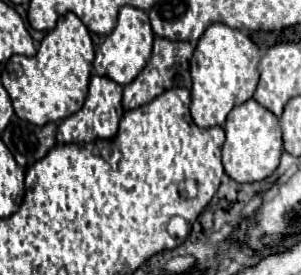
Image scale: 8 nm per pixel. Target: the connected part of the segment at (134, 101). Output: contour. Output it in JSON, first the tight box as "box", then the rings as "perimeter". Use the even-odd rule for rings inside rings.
{"box":[123,37,193,109],"perimeter":[[[163,37],[154,39],[151,59],[147,61],[145,69],[129,83],[125,85],[123,91],[123,109],[135,109],[141,107],[149,101],[153,101],[157,95],[171,87],[191,87],[191,77],[189,77],[189,59],[193,55],[193,45],[189,41],[171,41]]]}

